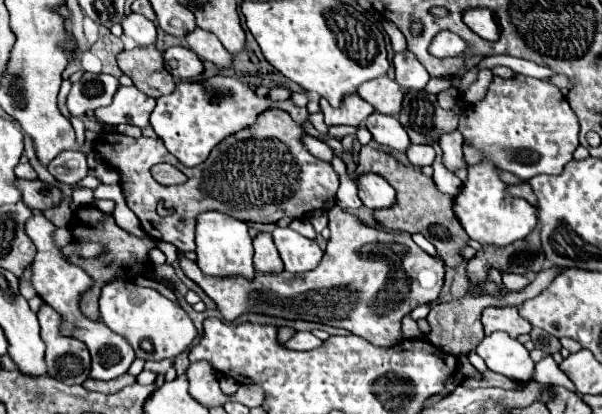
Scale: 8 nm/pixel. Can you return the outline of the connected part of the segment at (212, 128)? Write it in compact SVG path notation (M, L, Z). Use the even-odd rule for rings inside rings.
M216 75L216 77L204 79L204 81L178 83L176 89L170 95L164 95L156 101L156 107L150 115L150 125L154 127L156 135L164 141L166 149L176 159L180 159L182 165L196 167L208 157L208 153L224 137L248 127L250 123L256 121L258 113L262 113L266 109L272 109L272 107L288 111L302 129L310 121L310 113L306 109L294 107L290 101L274 103L268 97L258 97L240 79Z

